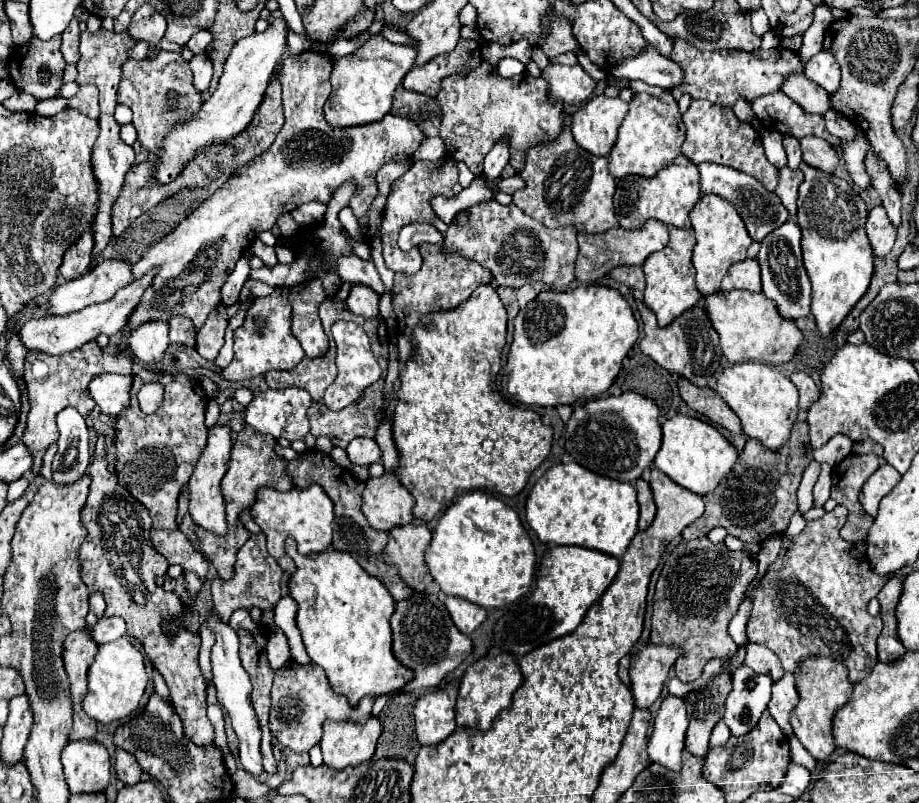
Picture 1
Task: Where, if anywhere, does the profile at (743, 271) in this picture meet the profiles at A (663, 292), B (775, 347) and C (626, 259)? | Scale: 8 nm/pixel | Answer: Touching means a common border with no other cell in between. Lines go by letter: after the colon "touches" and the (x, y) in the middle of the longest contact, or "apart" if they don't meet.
A: apart
B: touches (740, 289)
C: apart

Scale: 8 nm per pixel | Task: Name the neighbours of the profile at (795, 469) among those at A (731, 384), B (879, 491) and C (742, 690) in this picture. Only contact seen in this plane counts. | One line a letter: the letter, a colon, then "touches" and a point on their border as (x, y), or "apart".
A: touches (783, 445)
B: apart
C: apart

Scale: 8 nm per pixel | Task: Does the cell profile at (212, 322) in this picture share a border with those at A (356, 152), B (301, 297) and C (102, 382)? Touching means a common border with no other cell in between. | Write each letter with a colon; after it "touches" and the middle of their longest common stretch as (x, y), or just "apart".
A: touches (206, 317)
B: apart
C: apart

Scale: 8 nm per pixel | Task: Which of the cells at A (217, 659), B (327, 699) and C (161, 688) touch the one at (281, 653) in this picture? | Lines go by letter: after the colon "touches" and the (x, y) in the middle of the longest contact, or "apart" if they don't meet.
A: apart
B: touches (284, 664)
C: apart

